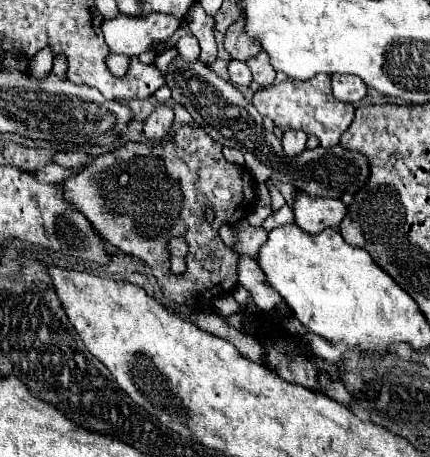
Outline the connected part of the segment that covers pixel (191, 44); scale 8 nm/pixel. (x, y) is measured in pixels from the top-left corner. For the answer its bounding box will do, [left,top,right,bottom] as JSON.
[176,37,200,63]

